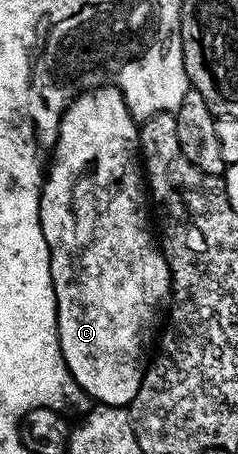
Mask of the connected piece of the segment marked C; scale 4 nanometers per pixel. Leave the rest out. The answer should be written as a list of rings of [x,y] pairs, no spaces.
[[[112,84],[78,92],[65,109],[65,114],[61,117],[61,126],[57,132],[57,143],[53,147],[51,160],[48,162],[41,187],[39,219],[43,227],[43,239],[47,239],[51,259],[51,279],[55,287],[55,303],[57,304],[57,334],[63,351],[63,359],[67,363],[75,383],[79,383],[79,387],[83,387],[85,394],[94,402],[100,403],[102,406],[128,407],[135,399],[141,386],[141,380],[145,377],[147,358],[150,356],[149,344],[152,341],[154,344],[155,334],[158,332],[157,308],[161,304],[164,306],[170,300],[173,284],[169,274],[169,265],[165,262],[165,255],[161,251],[154,226],[151,224],[151,205],[147,200],[147,182],[143,176],[143,162],[139,152],[139,125],[129,114],[124,95]]]

